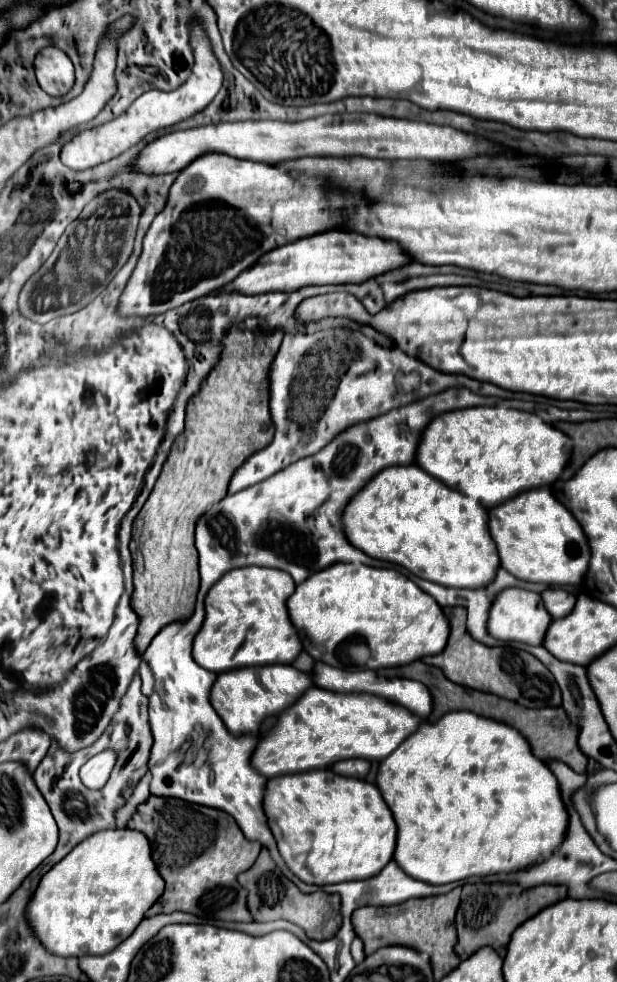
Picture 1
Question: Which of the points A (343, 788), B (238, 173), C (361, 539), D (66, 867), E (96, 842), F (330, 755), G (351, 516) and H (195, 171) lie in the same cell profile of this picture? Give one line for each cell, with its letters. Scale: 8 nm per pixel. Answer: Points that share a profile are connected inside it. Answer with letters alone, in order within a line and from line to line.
A
B H
C G
D E
F

